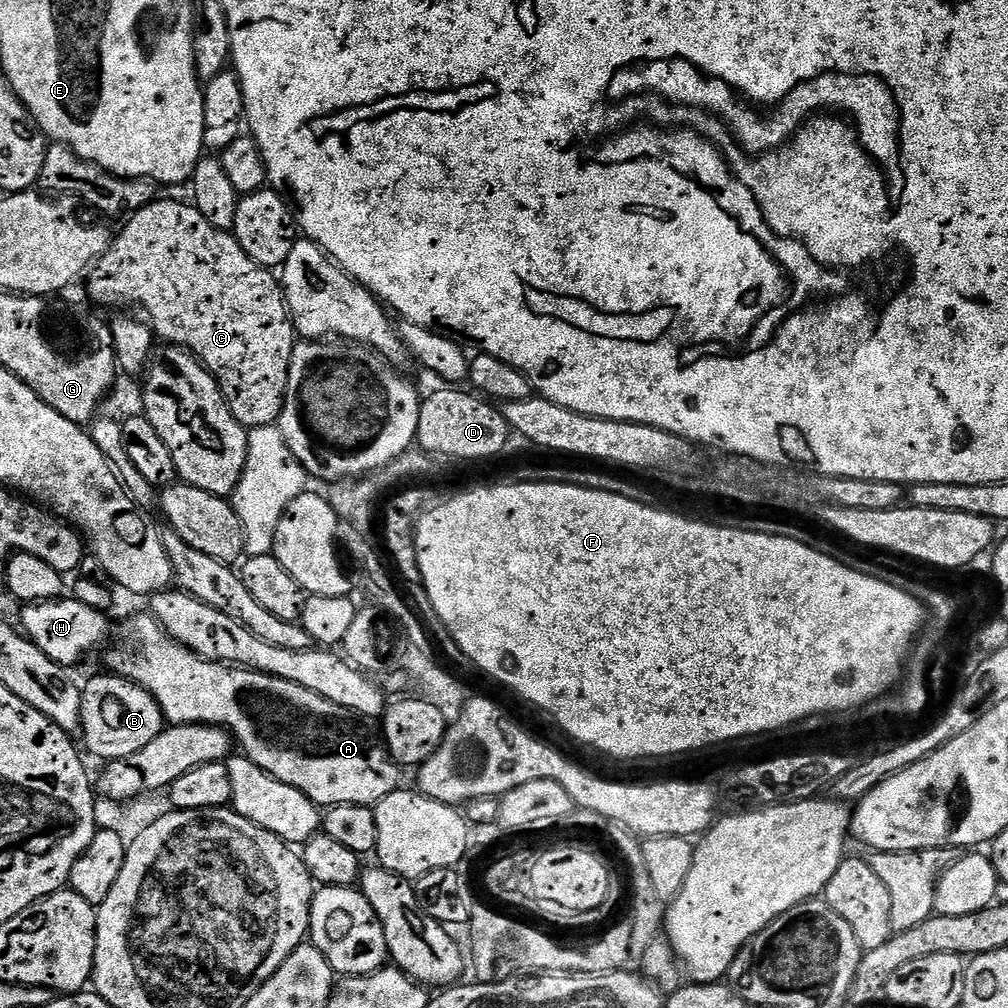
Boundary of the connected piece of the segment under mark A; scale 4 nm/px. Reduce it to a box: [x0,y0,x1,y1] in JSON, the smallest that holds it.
[107,614,401,806]

